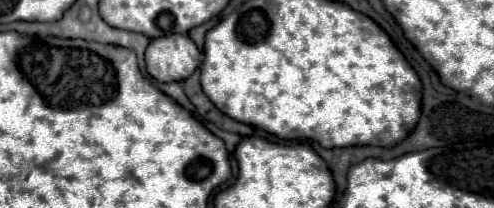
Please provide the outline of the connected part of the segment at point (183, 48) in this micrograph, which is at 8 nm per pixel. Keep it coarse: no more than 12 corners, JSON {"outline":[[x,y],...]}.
{"outline":[[180,33],[152,39],[146,69],[156,81],[182,81],[202,59]]}

